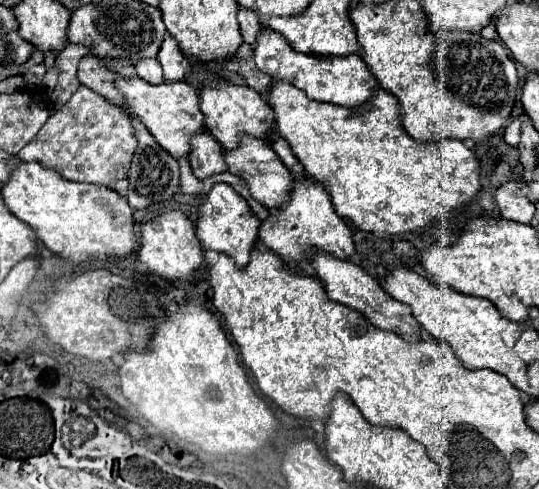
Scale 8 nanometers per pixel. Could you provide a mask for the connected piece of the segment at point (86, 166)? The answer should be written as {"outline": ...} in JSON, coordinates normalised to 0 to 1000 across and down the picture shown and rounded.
{"outline":[[[150,174],[147,186],[139,186],[135,198],[87,243],[65,284],[32,317],[39,329],[69,329],[102,346],[124,370],[202,382],[213,370],[236,362],[250,297],[254,288],[243,243],[221,219],[184,198],[184,190]]]}

